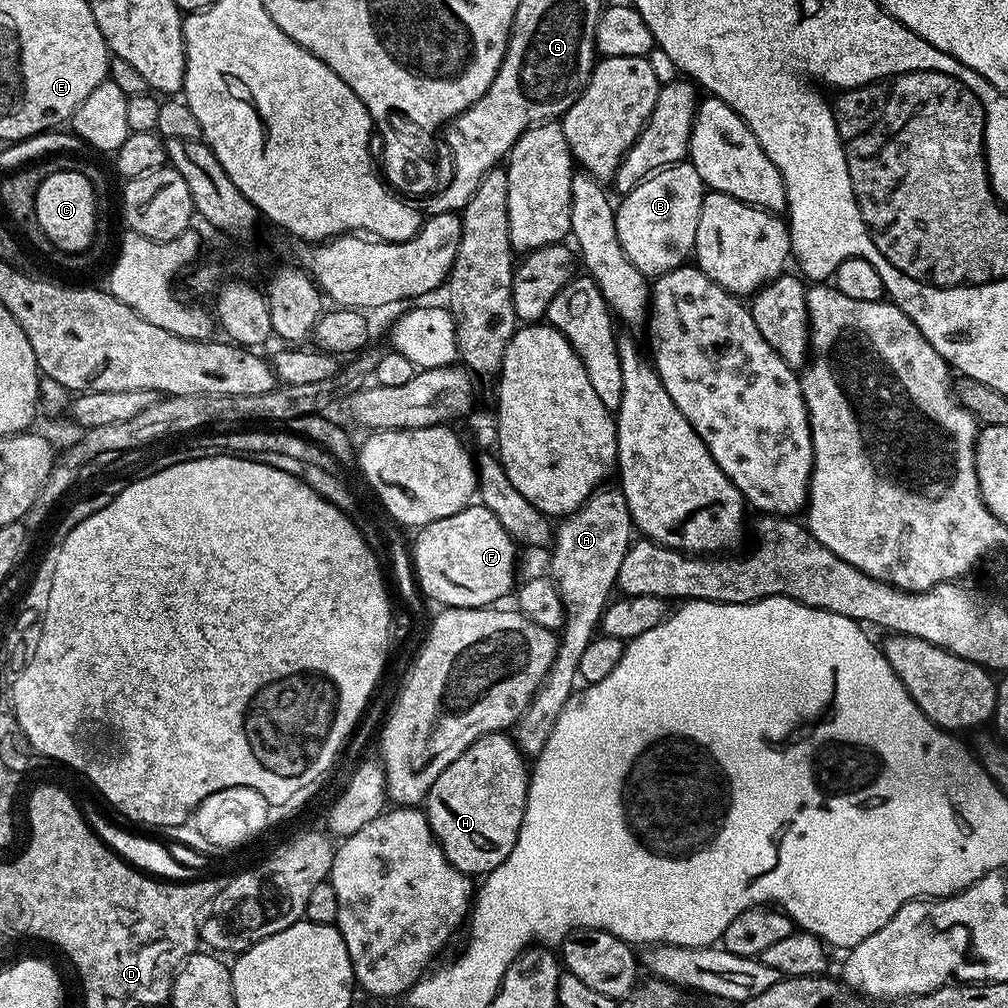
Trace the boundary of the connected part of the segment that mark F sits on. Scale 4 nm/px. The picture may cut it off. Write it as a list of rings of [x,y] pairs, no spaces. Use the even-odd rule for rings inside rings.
[[[469,503],[450,518],[425,524],[415,536],[416,545],[410,548],[412,567],[419,590],[429,601],[437,600],[446,608],[486,608],[513,591],[518,545],[484,504]]]

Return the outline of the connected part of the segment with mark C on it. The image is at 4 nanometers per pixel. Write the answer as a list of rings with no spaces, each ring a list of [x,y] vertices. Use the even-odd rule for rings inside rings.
[[[62,169],[50,174],[40,183],[36,195],[38,225],[45,231],[57,253],[85,252],[91,247],[98,221],[96,197],[98,192],[80,171]]]

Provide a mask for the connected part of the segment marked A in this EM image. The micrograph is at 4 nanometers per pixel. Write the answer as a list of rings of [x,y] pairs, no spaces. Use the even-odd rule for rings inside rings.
[[[604,486],[593,492],[588,497],[588,501],[577,512],[572,512],[569,516],[565,516],[559,521],[558,527],[554,532],[554,539],[550,549],[550,555],[552,555],[550,579],[556,585],[558,594],[564,603],[564,626],[558,632],[556,653],[550,670],[544,675],[544,680],[538,686],[530,706],[526,706],[526,710],[514,725],[516,744],[525,757],[528,758],[539,756],[540,751],[546,746],[546,742],[566,706],[566,702],[574,695],[572,683],[577,683],[580,674],[578,662],[582,658],[582,650],[586,650],[586,646],[590,646],[590,642],[597,635],[600,615],[604,613],[605,608],[610,603],[610,597],[613,595],[611,592],[614,592],[616,588],[618,570],[622,570],[622,558],[628,553],[628,546],[634,540],[632,515],[626,506],[624,493],[620,491],[619,487],[608,487]]]

